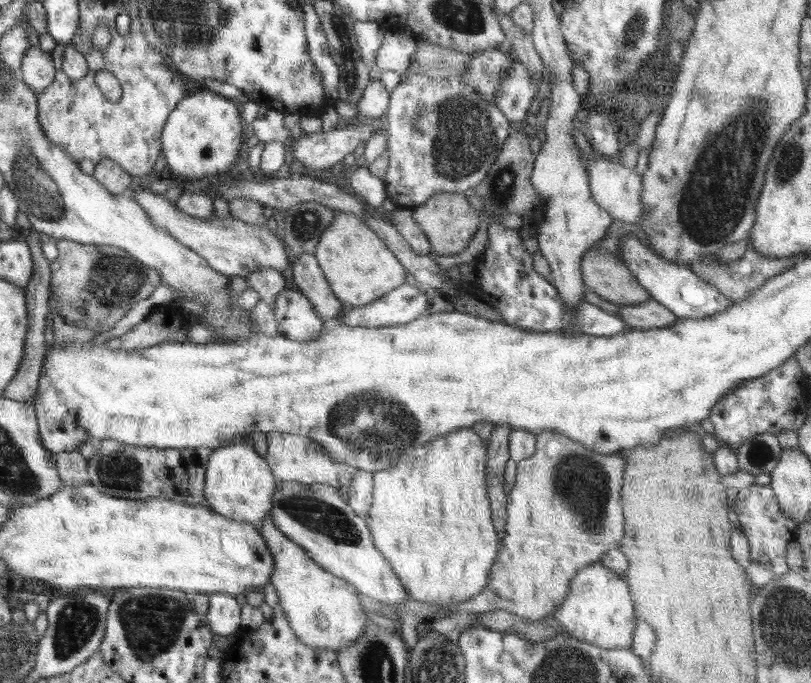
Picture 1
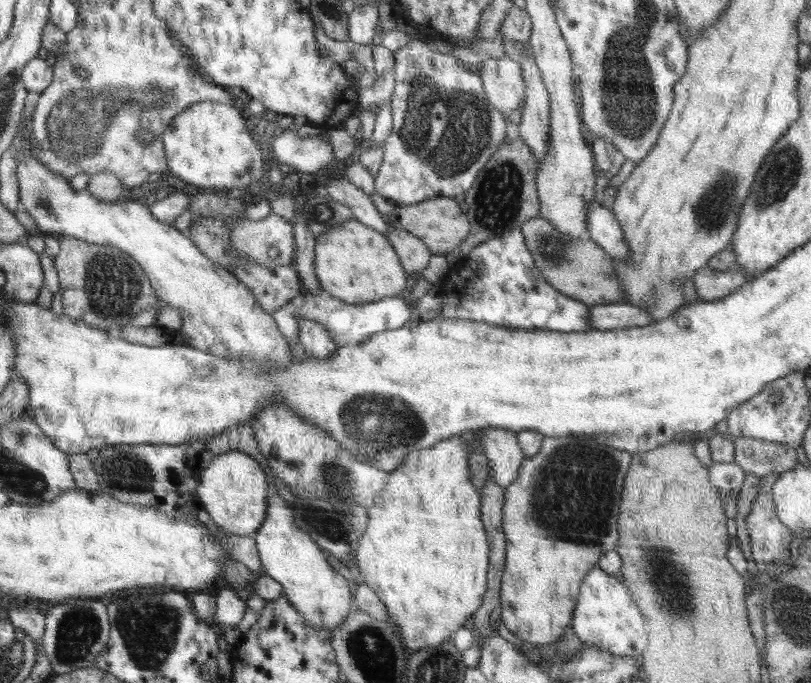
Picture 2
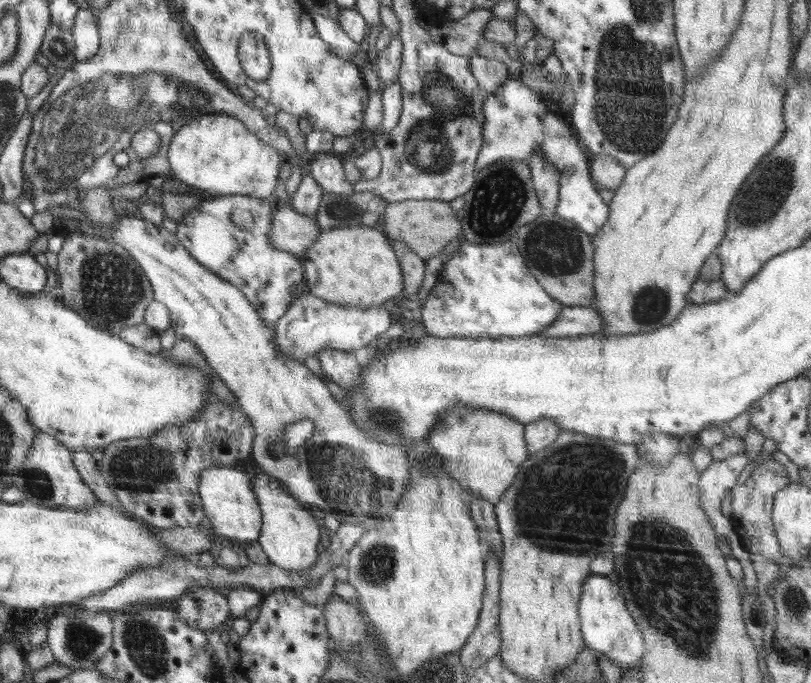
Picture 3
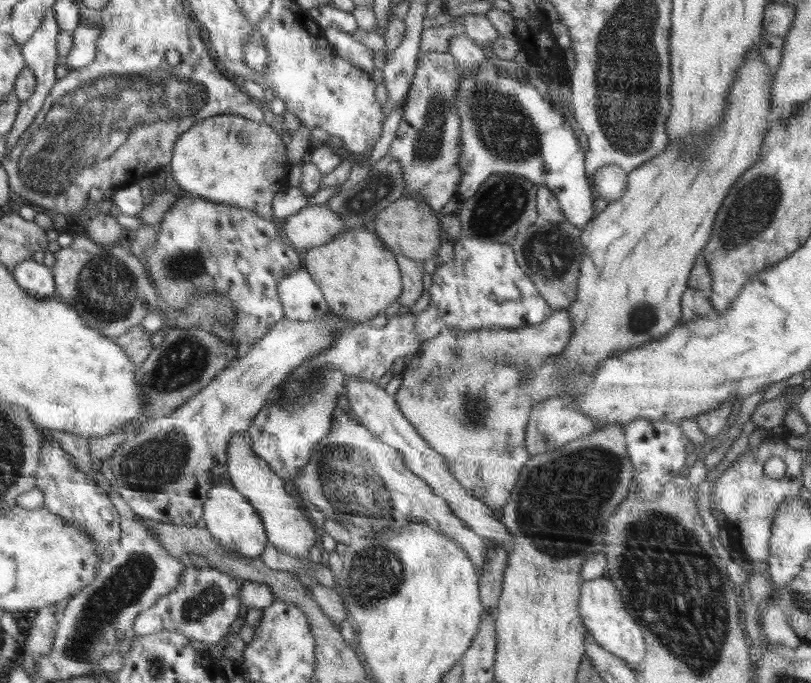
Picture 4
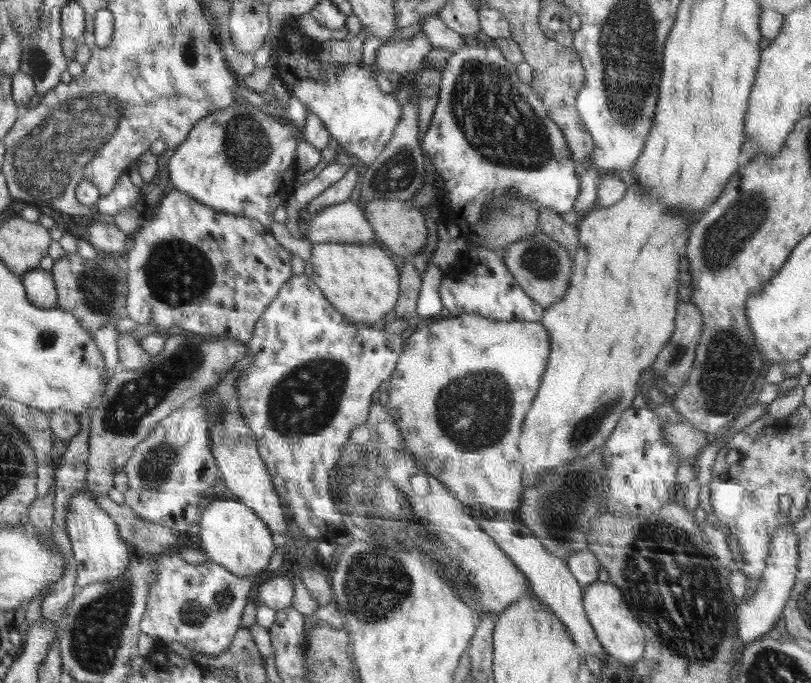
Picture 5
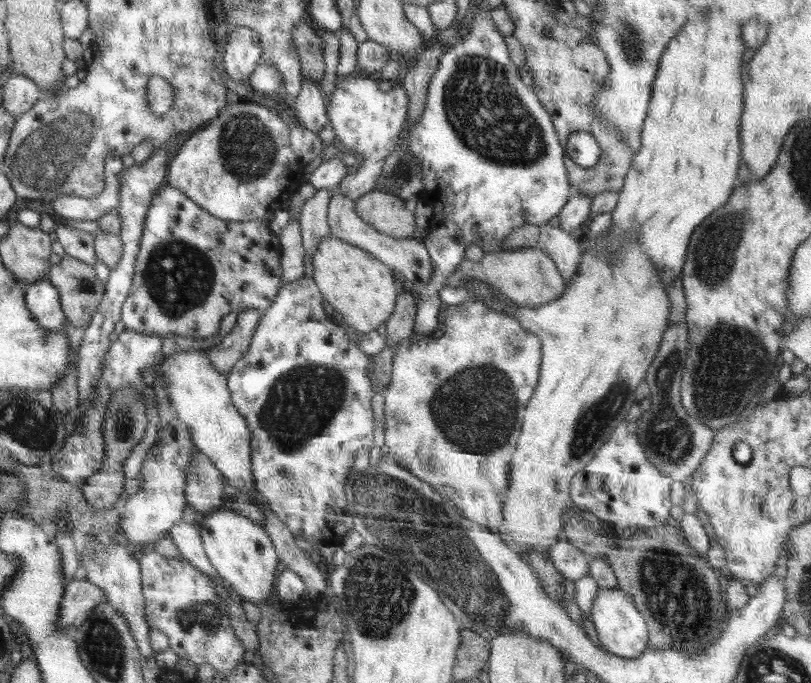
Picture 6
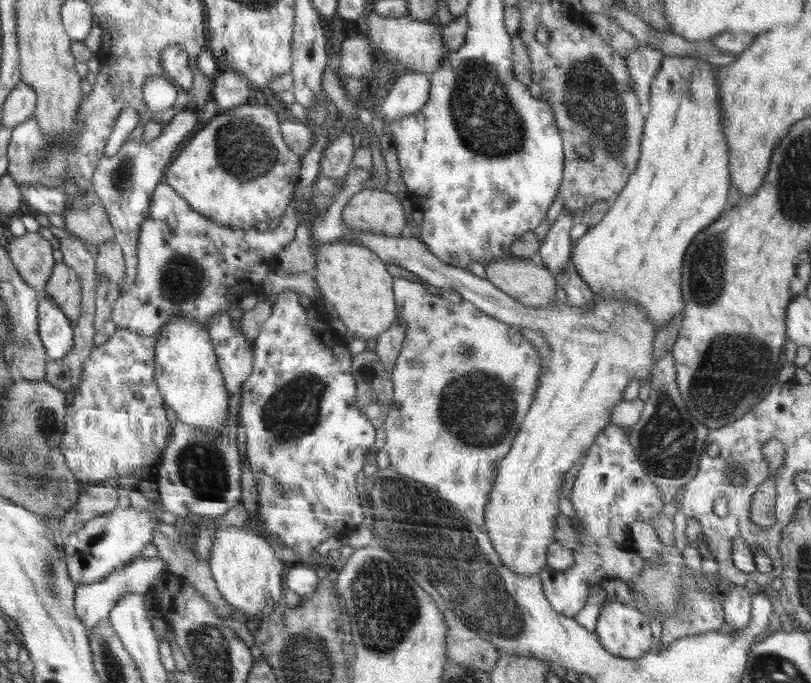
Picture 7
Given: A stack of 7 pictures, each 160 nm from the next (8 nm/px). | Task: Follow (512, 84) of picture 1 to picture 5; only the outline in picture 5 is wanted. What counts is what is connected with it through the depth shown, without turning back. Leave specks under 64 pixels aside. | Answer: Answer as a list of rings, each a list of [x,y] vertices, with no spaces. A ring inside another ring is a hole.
[[[427,15],[421,18],[421,32],[432,43],[434,52],[438,49],[446,49],[452,54],[462,50],[466,46],[462,34],[448,28],[437,15]]]

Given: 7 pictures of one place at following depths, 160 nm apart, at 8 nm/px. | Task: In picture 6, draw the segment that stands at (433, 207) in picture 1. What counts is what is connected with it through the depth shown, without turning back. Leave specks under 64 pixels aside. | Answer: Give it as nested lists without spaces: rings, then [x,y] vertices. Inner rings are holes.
[[[373,189],[355,200],[355,213],[378,232],[394,238],[410,238],[414,234],[414,214],[406,210],[399,196]]]

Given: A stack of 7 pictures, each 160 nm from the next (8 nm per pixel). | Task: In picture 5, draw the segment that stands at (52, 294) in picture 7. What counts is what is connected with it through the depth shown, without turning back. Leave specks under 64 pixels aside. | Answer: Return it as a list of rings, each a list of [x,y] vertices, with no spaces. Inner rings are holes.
[[[66,253],[51,268],[58,289],[58,306],[71,311],[89,331],[103,329],[108,322],[116,327],[121,317],[126,316],[128,274],[117,262],[114,254],[100,253],[95,259],[84,259],[78,253]]]

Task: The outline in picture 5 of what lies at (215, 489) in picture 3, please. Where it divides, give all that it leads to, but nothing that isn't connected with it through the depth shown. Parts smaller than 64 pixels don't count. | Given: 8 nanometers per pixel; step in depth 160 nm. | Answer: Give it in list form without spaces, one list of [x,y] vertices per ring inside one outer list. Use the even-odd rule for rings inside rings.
[[[228,494],[216,496],[206,504],[199,524],[200,537],[195,544],[209,561],[226,567],[240,578],[252,578],[267,570],[274,552],[274,544],[266,528],[267,523],[262,522],[252,507]]]

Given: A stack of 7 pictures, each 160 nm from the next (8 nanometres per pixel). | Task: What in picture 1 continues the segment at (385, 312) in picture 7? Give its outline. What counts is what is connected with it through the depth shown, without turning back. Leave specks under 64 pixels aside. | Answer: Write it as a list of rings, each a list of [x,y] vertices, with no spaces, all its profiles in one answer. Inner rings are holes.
[[[334,210],[333,213],[335,216],[333,216],[330,226],[321,234],[319,243],[315,245],[313,255],[319,262],[319,267],[325,274],[335,297],[345,303],[347,307],[359,307],[378,301],[386,293],[390,293],[403,285],[405,283],[404,278],[406,278],[405,266],[402,266],[400,259],[396,258],[395,253],[386,245],[383,239],[374,230],[370,230],[362,218],[343,211]]]

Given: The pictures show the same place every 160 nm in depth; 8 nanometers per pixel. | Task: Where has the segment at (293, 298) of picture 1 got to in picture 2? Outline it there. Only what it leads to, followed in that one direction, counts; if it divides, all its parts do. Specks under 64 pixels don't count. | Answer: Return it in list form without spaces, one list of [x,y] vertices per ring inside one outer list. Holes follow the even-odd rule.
[[[298,319],[296,324],[300,330],[300,342],[309,356],[330,358],[336,354],[338,345],[323,324],[316,323],[316,320],[312,319]]]

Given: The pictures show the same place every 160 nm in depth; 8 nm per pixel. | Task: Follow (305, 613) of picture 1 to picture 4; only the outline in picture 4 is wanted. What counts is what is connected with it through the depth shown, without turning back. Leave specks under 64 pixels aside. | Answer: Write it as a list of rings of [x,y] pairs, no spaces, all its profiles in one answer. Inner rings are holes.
[[[240,433],[228,444],[228,466],[225,478],[240,491],[240,494],[246,495],[251,505],[262,516],[268,544],[272,544],[278,552],[294,558],[308,556],[308,548],[316,542],[316,530],[308,524],[310,520],[300,506],[298,498],[292,498],[286,492],[282,478],[272,472],[270,464],[266,464],[266,461],[252,450],[251,438],[246,433]]]

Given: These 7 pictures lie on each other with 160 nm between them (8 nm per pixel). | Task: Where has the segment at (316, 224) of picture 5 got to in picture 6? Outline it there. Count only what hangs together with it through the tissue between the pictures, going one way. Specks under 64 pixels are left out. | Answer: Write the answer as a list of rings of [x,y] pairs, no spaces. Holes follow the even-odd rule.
[[[338,191],[332,193],[327,210],[327,221],[330,229],[330,236],[343,239],[344,242],[352,243],[365,251],[370,251],[376,258],[381,259],[388,266],[396,269],[403,281],[410,285],[422,286],[426,284],[433,275],[433,266],[428,249],[422,240],[416,238],[394,238],[393,236],[378,232],[369,224],[366,224],[355,213],[355,201],[346,198]]]

